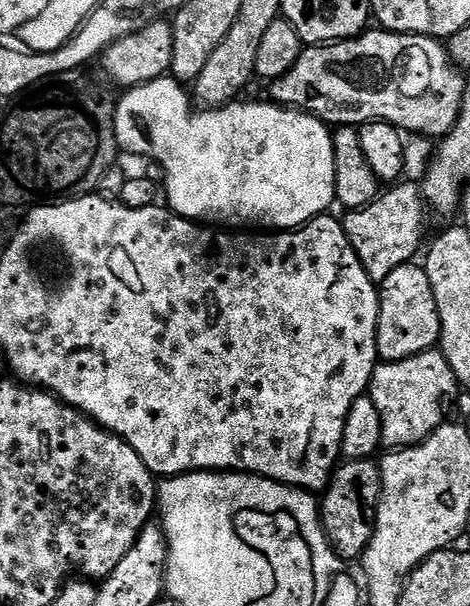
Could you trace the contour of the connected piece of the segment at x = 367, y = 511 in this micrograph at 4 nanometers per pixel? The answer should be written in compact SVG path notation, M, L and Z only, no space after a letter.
M374 458L347 459L340 462L331 474L331 480L327 482L327 488L321 492L319 503L319 517L321 520L322 534L327 534L331 547L343 559L362 560L363 551L369 545L369 541L375 532L375 510L379 507L381 497L381 473L379 463Z

